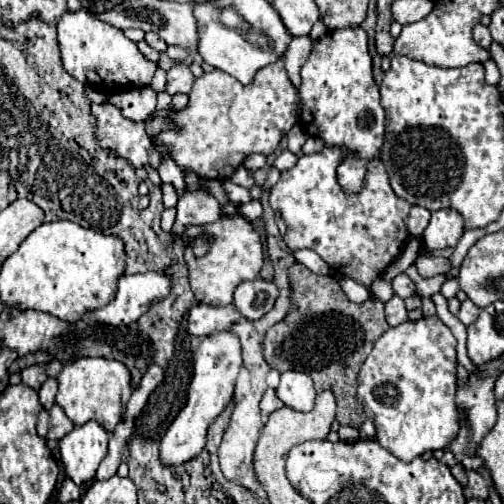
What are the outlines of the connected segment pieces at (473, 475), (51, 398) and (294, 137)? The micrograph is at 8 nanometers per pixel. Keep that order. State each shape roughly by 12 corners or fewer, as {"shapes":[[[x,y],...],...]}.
{"shapes":[[[467,471],[473,497],[487,499],[487,483],[477,471]],[[47,379],[37,391],[43,409],[55,403],[57,381]],[[299,125],[287,133],[287,149],[301,153],[307,133]]]}

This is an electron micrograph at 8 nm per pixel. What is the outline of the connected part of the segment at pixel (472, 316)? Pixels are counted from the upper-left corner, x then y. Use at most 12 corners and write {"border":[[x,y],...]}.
{"border":[[463,301],[459,321],[471,325],[479,317],[479,309],[473,301]]}

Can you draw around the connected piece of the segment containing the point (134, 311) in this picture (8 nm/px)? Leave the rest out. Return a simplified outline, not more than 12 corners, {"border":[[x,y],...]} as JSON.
{"border":[[163,273],[123,275],[97,323],[135,323],[169,293]]}

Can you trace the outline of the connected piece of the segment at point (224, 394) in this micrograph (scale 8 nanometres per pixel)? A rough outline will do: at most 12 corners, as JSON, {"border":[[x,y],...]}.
{"border":[[233,331],[201,339],[187,405],[161,439],[163,463],[205,447],[243,365]]}

